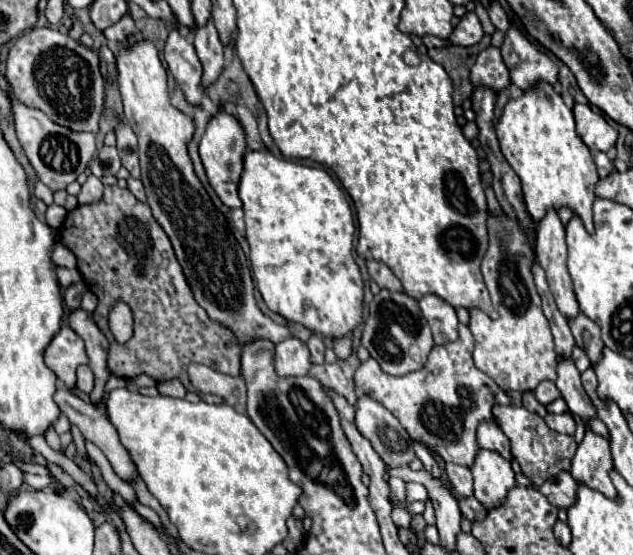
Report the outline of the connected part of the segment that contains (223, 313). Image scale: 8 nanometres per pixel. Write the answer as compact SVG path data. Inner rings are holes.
M142 41L130 49L122 49L116 65L124 119L134 129L140 145L138 153L148 205L154 219L172 241L174 253L196 303L212 321L230 329L238 345L248 345L254 339L270 339L272 343L280 343L290 337L290 331L296 339L308 341L312 331L296 323L288 323L290 329L282 327L266 317L256 305L248 259L230 231L226 217L214 207L210 195L194 173L194 165L188 155L188 143L194 135L194 121L170 105L168 75L158 59L156 47L150 41Z

